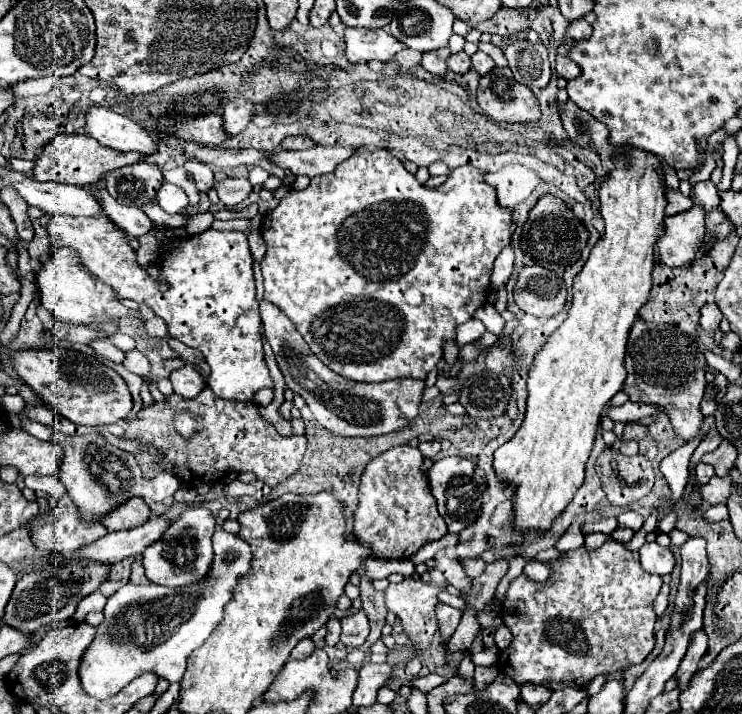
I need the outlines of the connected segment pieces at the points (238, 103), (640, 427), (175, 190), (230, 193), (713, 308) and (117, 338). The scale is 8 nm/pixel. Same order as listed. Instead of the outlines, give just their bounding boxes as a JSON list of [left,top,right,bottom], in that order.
[[222,98,254,136],[622,422,648,440],[156,182,188,214],[212,178,252,206],[700,302,722,334],[110,332,136,352]]

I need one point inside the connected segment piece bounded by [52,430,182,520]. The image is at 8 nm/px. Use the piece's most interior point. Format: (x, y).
(98, 476)

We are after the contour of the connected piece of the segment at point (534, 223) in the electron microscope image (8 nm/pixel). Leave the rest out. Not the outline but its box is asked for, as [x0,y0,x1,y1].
[520,194,588,272]

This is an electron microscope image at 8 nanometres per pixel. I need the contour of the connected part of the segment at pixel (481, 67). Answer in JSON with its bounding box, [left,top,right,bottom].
[472,50,496,74]

